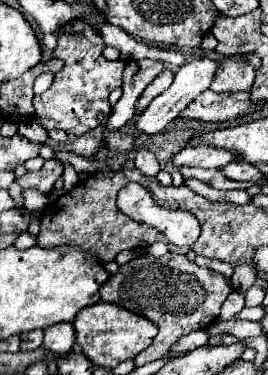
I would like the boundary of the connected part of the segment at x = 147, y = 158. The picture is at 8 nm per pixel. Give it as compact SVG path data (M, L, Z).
M137 147L137 153L135 153L135 167L139 167L139 171L147 177L155 177L159 171L161 171L161 165L157 163L155 155L143 147Z

